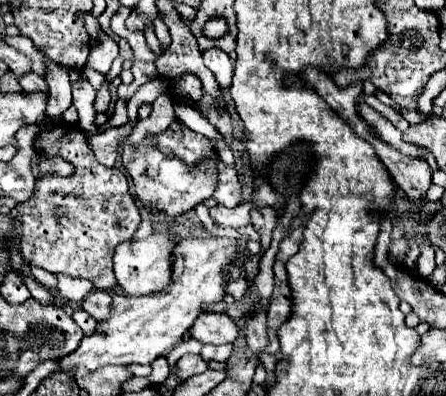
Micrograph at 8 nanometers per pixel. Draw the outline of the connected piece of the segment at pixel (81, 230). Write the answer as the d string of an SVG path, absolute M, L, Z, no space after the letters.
M62 123L60 127L38 135L36 147L44 153L66 157L76 165L76 173L66 179L52 177L36 181L32 197L16 205L24 261L30 267L40 267L50 273L84 277L102 291L118 289L112 271L114 249L132 239L142 221L140 211L128 191L126 173L122 169L98 163L92 157L82 129L70 123Z

